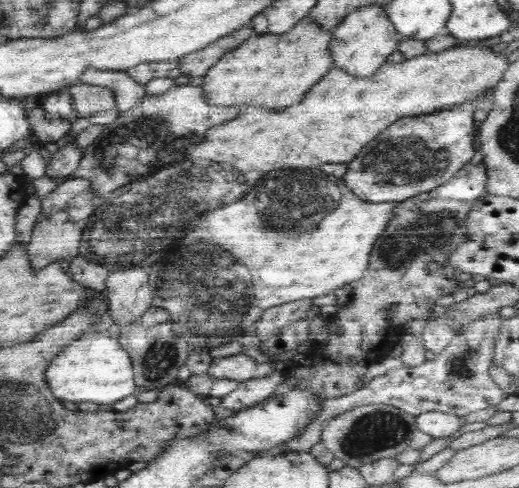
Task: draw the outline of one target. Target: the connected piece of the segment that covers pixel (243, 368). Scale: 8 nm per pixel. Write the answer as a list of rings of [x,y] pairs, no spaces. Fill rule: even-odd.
[[[245,354],[231,355],[213,360],[208,374],[217,379],[232,379],[238,382],[249,381],[255,377],[265,377],[283,368],[275,361],[257,363]]]

